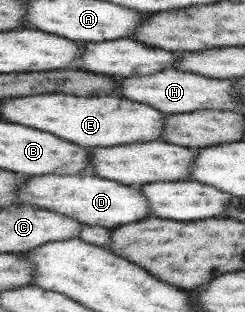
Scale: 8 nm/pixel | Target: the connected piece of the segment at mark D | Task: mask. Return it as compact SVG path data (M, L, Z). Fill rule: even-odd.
M92 172L75 175L29 176L19 186L19 199L25 204L44 210L59 212L83 224L101 226L113 230L115 225L125 225L147 217L147 199L137 187L127 186L110 179L103 179Z

